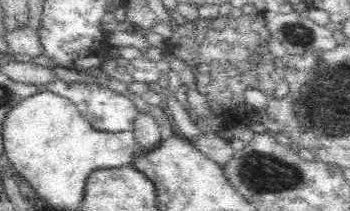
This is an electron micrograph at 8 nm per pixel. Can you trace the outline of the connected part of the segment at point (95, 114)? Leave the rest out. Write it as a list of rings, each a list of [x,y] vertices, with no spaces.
[[[59,80],[45,90],[53,91],[62,97],[67,97],[77,109],[83,114],[83,117],[97,131],[105,131],[109,133],[115,132],[132,132],[134,123],[139,111],[135,108],[133,101],[127,99],[125,95],[118,94],[115,91],[102,87],[93,83],[66,83]]]

